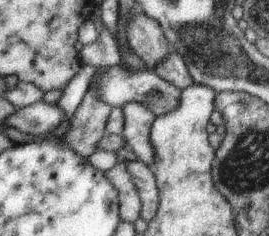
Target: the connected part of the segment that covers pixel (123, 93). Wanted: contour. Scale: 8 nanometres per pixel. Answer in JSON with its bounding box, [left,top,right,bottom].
[90,65,180,117]

